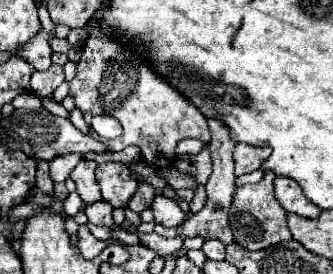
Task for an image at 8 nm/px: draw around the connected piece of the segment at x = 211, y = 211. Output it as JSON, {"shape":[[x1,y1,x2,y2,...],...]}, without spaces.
{"shape":[[209,120,209,128,211,128,211,142,209,142,209,152,211,152,211,160,213,160,213,174,209,178,209,182,205,184,207,190,207,202,205,206,189,216,189,220,181,226,181,228,165,228,164,226,155,226,155,232,159,236,165,238,173,238,173,236,181,236,185,238,193,238,193,236,201,236,203,240,219,240,225,246,229,246,233,242,233,234,229,230,229,220,227,220,227,210,233,198,233,190,235,190,235,174,233,174,233,140,229,140,229,128,225,128,225,124,217,122,217,120]]}

